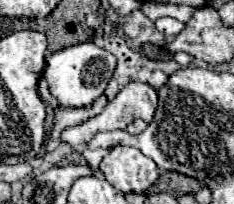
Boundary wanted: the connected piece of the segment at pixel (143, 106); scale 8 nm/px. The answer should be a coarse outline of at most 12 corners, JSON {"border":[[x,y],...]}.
{"border":[[133,81],[83,125],[65,129],[69,145],[101,131],[127,129],[133,119],[149,123],[157,91]]}

